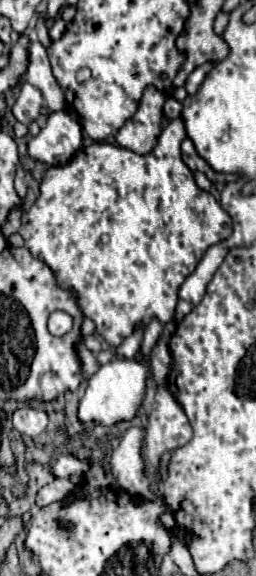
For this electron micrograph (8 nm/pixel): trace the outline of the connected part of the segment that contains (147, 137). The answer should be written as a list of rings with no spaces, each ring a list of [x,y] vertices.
[[[152,85],[146,87],[136,115],[132,119],[128,119],[126,125],[122,125],[122,129],[116,135],[118,145],[124,149],[130,149],[134,153],[140,153],[140,155],[150,153],[162,131],[164,101],[166,99],[158,89],[154,89]]]

